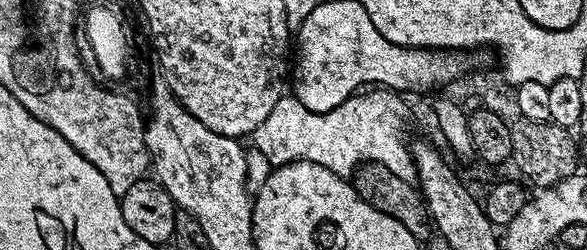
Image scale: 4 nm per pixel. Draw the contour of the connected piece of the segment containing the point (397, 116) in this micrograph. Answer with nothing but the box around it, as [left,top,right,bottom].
[251,87,417,184]

